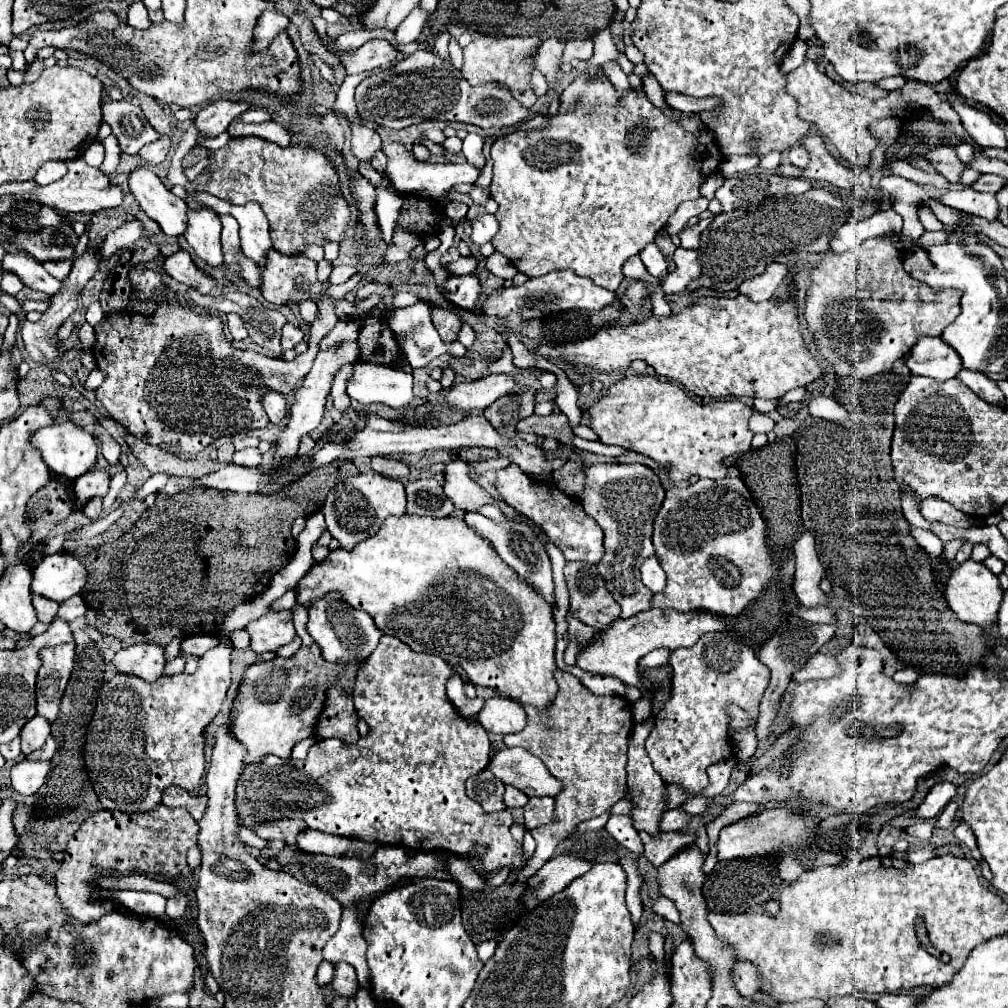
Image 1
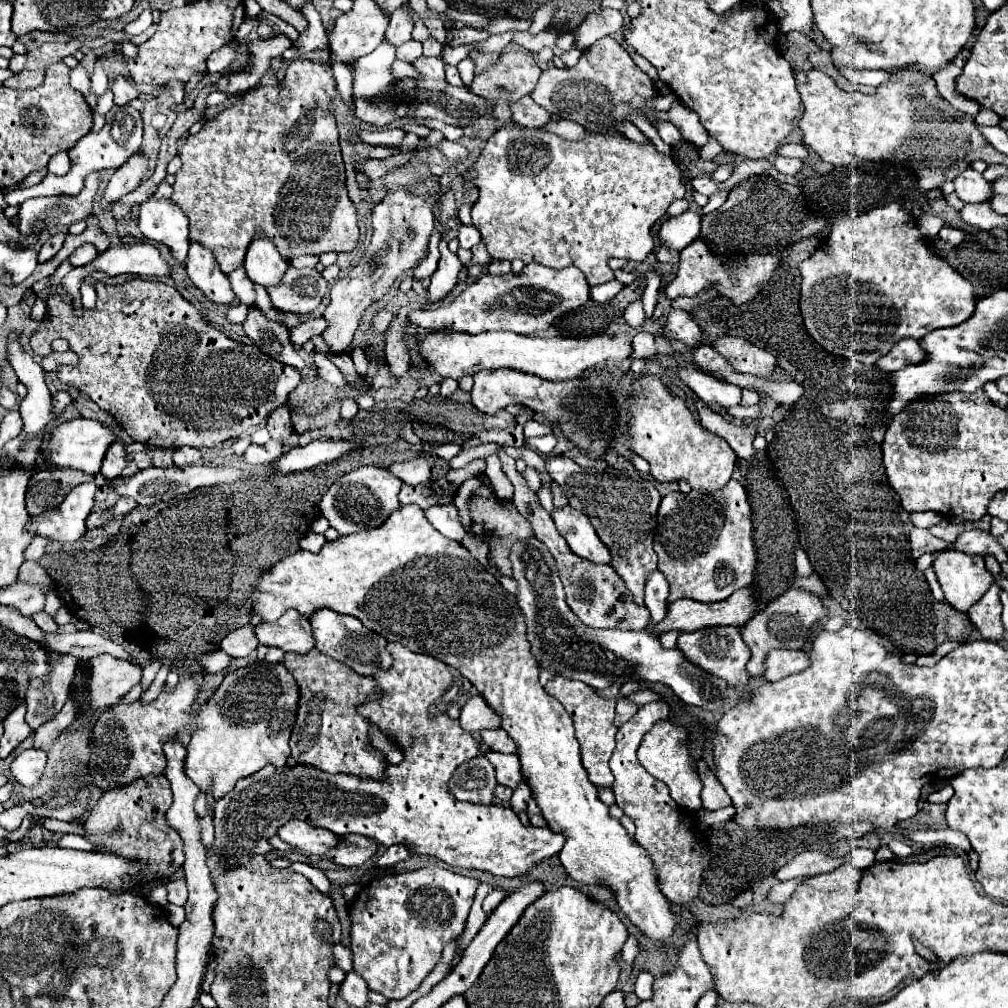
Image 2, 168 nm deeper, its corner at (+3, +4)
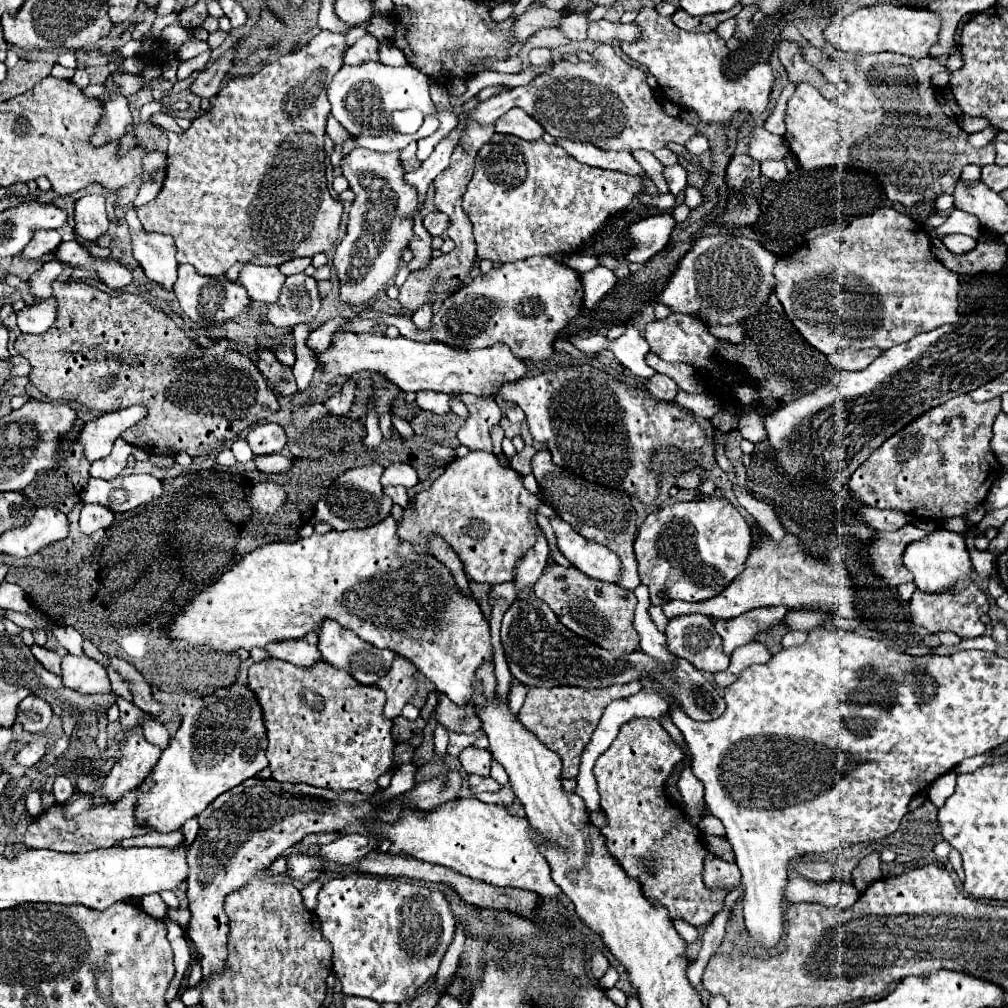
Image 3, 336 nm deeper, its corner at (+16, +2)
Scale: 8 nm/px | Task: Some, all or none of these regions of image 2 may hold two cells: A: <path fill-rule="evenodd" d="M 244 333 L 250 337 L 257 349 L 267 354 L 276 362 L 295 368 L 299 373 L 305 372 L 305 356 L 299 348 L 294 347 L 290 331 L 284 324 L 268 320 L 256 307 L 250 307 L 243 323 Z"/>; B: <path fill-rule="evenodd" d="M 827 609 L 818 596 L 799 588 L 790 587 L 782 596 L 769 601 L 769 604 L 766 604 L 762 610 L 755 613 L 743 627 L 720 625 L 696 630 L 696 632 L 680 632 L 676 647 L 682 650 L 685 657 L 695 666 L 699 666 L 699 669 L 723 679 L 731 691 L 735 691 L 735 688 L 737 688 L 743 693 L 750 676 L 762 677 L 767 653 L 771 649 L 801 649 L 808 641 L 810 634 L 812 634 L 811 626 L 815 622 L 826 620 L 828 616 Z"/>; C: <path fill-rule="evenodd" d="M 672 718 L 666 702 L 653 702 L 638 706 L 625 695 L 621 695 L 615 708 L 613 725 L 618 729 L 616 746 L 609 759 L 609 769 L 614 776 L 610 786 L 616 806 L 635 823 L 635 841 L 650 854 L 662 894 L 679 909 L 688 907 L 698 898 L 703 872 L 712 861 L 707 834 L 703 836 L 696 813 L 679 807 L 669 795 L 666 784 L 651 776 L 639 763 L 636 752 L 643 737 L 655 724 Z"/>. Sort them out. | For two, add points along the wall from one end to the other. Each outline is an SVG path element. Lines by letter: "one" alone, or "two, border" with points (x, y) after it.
A: one
B: two, border (740, 627), (740, 636), (749, 648), (749, 657), (745, 668), (750, 675)
C: two, border (639, 706), (636, 712), (618, 729)

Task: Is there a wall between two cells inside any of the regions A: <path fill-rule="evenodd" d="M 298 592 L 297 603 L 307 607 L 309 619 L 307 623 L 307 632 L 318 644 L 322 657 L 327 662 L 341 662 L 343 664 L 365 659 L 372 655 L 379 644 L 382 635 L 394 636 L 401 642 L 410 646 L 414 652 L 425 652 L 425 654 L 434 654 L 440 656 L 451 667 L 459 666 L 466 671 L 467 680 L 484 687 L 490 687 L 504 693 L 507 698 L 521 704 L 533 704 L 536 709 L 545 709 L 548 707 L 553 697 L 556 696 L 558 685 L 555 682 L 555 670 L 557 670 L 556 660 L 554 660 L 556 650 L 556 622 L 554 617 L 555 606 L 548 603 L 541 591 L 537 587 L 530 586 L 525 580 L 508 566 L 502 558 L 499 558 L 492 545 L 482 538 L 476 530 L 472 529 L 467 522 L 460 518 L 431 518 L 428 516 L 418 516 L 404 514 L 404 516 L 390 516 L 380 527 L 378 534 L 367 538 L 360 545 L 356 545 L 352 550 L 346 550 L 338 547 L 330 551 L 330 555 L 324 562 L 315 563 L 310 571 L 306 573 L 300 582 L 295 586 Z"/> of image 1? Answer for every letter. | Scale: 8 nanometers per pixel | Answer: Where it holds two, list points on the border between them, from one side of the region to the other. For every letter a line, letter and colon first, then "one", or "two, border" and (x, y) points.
A: two, border (307, 607), (329, 591), (336, 590), (351, 605), (365, 611), (382, 634)

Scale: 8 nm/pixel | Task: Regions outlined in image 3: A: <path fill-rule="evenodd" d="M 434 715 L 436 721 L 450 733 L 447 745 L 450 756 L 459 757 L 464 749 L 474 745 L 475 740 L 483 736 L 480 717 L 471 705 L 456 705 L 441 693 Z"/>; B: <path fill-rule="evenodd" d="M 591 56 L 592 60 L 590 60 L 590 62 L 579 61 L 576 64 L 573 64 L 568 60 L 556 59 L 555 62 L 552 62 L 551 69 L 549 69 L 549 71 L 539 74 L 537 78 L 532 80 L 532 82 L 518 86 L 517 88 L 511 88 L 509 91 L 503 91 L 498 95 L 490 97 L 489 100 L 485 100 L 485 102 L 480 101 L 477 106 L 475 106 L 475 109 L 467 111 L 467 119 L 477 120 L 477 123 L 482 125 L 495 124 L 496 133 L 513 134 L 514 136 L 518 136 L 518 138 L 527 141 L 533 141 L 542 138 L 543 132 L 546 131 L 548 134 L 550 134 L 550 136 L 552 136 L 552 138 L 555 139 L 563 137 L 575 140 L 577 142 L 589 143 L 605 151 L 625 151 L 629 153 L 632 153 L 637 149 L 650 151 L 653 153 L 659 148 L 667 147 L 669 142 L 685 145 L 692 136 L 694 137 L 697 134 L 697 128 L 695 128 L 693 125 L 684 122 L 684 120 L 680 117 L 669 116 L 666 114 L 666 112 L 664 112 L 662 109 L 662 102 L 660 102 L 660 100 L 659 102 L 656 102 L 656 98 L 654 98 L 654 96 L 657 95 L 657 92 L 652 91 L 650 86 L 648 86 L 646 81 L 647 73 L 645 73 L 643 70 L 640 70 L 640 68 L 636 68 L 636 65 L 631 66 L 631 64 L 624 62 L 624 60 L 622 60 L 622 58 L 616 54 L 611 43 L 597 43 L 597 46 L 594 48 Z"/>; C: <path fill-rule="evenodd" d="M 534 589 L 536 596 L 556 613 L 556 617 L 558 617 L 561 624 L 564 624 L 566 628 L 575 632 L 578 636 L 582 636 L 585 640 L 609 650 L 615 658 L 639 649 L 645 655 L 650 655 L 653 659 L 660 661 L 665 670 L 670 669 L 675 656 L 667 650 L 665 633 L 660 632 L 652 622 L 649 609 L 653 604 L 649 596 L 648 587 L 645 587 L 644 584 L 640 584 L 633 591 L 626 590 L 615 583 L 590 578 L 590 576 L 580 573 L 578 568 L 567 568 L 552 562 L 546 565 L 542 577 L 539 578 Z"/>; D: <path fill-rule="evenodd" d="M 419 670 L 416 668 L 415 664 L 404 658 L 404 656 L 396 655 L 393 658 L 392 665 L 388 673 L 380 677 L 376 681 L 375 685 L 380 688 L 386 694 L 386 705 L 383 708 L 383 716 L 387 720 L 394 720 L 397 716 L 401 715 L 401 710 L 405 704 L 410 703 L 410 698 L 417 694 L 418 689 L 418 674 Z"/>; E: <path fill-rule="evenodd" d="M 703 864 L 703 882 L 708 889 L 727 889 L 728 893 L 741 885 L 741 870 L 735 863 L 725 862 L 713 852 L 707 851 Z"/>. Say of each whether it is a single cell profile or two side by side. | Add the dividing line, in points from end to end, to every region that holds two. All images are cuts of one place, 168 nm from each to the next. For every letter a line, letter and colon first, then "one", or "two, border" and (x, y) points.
A: two, border (480, 730), (478, 729), (468, 734), (456, 731), (449, 732)
B: two, border (495, 123), (508, 109), (517, 106), (524, 109), (545, 130)
C: two, border (633, 590), (636, 602), (632, 624), (638, 636), (639, 648)
D: one
E: one

